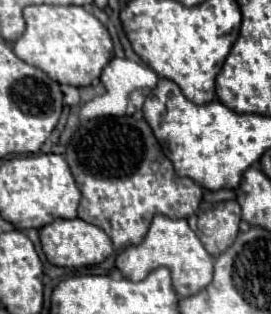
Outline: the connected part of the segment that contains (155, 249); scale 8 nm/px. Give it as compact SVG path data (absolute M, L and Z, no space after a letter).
M163 214L153 216L149 232L141 244L127 246L125 250L121 250L117 254L115 266L127 280L135 280L135 282L143 280L155 268L165 266L171 270L173 288L175 288L179 298L187 298L187 296L197 294L213 278L213 258L207 254L201 240L197 238L197 234L189 228L187 220L185 218L173 220L173 218L167 218Z

